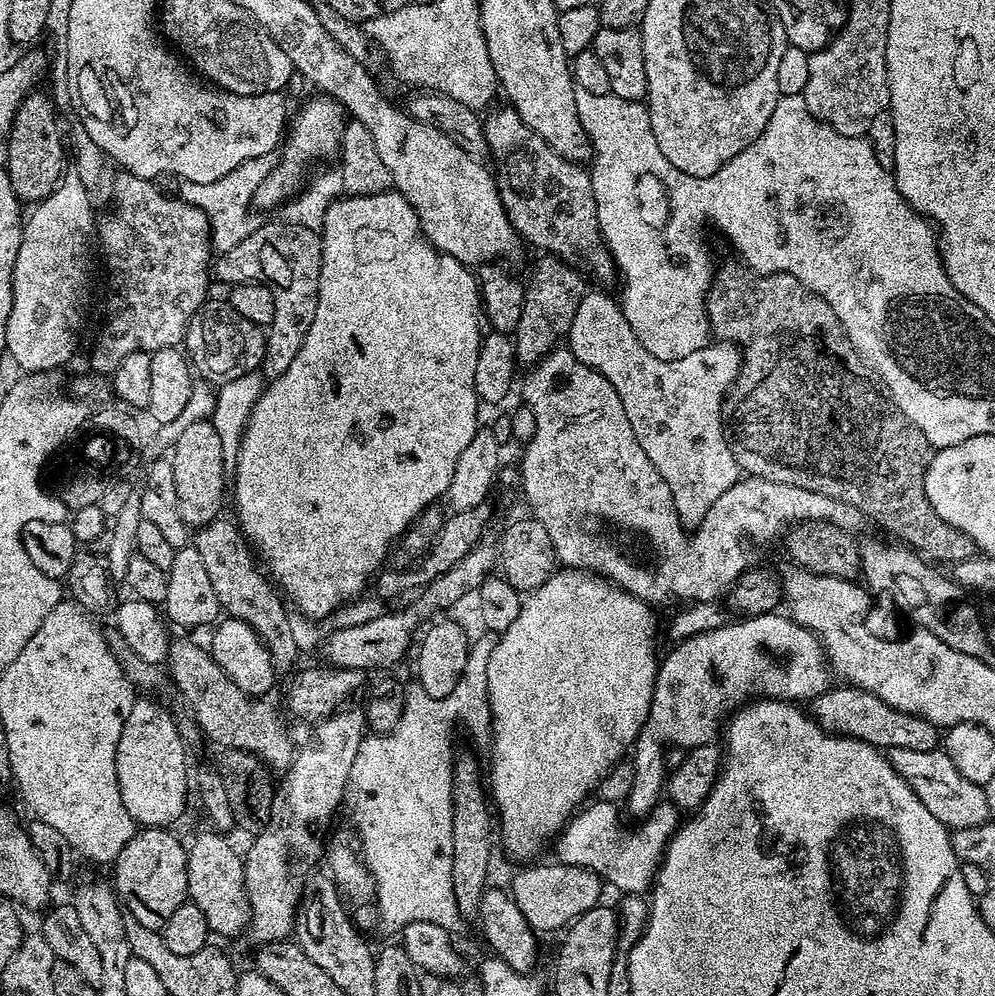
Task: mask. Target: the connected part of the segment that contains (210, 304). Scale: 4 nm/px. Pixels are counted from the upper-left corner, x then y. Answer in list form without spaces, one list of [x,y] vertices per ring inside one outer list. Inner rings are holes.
[[[209,298],[193,314],[186,326],[182,341],[192,371],[201,381],[213,386],[232,382],[239,375],[259,369],[264,363],[266,332],[261,325],[242,318],[238,310],[228,305],[227,299]]]

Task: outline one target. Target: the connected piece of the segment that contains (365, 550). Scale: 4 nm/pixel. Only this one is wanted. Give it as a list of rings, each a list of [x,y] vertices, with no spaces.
[[[389,190],[365,196],[345,195],[332,200],[325,210],[322,239],[322,270],[314,322],[310,322],[310,330],[306,330],[306,338],[298,354],[294,354],[294,362],[290,362],[283,374],[275,377],[257,398],[234,459],[236,485],[230,488],[231,499],[232,496],[236,499],[235,523],[262,561],[267,575],[297,613],[317,622],[328,618],[340,605],[357,599],[365,591],[363,588],[367,584],[369,587],[377,573],[385,567],[393,543],[410,527],[413,518],[423,508],[433,507],[436,499],[447,493],[450,478],[454,478],[454,466],[458,466],[458,458],[462,450],[466,450],[466,442],[474,438],[478,427],[475,371],[482,339],[481,321],[478,319],[482,305],[477,273],[469,265],[458,262],[458,258],[441,252],[424,237],[418,214],[399,192]]]

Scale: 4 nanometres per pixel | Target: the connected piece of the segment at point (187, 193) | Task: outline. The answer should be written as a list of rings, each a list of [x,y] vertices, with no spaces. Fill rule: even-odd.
[[[259,156],[242,162],[230,174],[218,178],[218,182],[202,182],[195,184],[189,180],[183,181],[179,186],[178,195],[180,199],[188,204],[194,205],[210,222],[212,231],[212,247],[217,253],[230,250],[242,242],[251,234],[254,227],[254,220],[248,217],[248,208],[252,204],[252,196],[258,190],[258,186],[267,176],[272,173],[274,160],[272,156]]]

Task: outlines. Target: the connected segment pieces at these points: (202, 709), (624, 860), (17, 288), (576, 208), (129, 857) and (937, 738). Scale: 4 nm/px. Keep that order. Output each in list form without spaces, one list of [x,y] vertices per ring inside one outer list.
[[[173,639],[169,646],[166,672],[176,683],[182,699],[188,703],[191,717],[205,737],[209,736],[221,749],[237,748],[254,754],[263,760],[269,769],[287,770],[294,759],[292,736],[284,720],[271,708],[264,698],[248,696],[214,662],[211,651],[192,640]]]
[[[599,798],[581,807],[556,837],[555,859],[562,864],[591,868],[592,871],[600,873],[607,883],[609,880],[620,894],[644,894],[651,889],[668,843],[682,823],[682,812],[671,802],[657,803],[656,807],[637,823],[640,825],[625,836],[624,828],[620,825],[620,812],[621,809],[617,805]]]
[[[74,162],[65,167],[64,175],[52,193],[40,201],[31,209],[32,213],[27,213],[26,219],[22,224],[20,233],[20,245],[18,246],[18,258],[14,262],[14,274],[12,275],[12,309],[10,318],[6,322],[6,352],[12,355],[12,360],[18,367],[24,368],[25,373],[29,372],[50,372],[63,369],[63,364],[76,352],[76,332],[75,328],[80,324],[80,307],[84,304],[84,287],[88,284],[88,243],[93,243],[94,233],[98,228],[98,216],[95,216],[94,205],[86,188],[82,186],[82,178],[78,175],[78,168]]]
[[[511,106],[503,107],[497,112],[489,111],[488,120],[486,116],[482,125],[484,140],[492,156],[496,189],[517,237],[523,243],[525,240],[541,248],[541,253],[559,257],[596,280],[615,281],[618,276],[616,263],[600,237],[589,169],[550,150],[550,146],[546,146],[546,142],[542,142],[526,122],[522,122]]]
[[[141,827],[137,830],[130,842],[122,846],[114,862],[115,868],[117,897],[127,915],[142,926],[162,930],[170,914],[189,899],[188,853],[185,845],[180,845],[179,838],[168,828]]]
[[[829,686],[822,694],[810,702],[810,715],[822,730],[835,736],[853,736],[867,744],[873,744],[881,750],[909,748],[910,750],[934,750],[942,740],[942,732],[926,718],[906,714],[902,710],[890,707],[882,698],[870,694],[861,688],[851,686]]]

